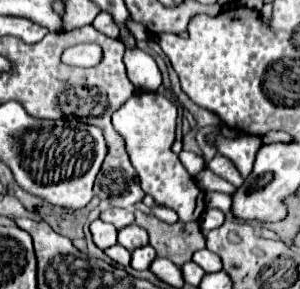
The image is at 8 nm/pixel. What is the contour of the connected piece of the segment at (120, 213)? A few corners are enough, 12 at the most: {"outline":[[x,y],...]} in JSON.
{"outline":[[106,209],[100,219],[116,229],[134,223],[134,213],[128,209]]}

